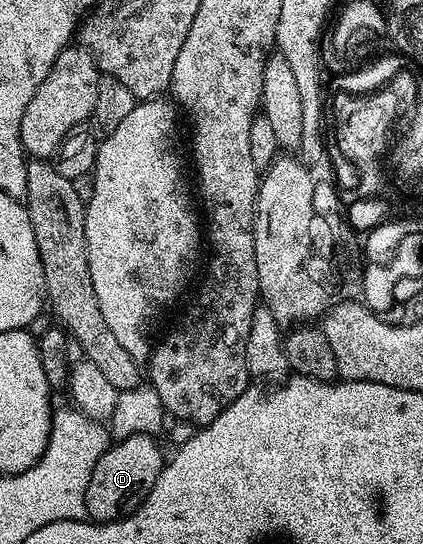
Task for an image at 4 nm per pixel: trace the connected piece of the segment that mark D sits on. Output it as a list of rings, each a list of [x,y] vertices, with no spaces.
[[[135,434],[110,443],[99,462],[95,462],[95,470],[91,470],[91,482],[87,482],[85,515],[90,521],[106,524],[121,520],[131,515],[145,501],[147,494],[151,494],[151,486],[155,486],[167,463],[166,453],[161,453],[157,442],[154,437]]]

